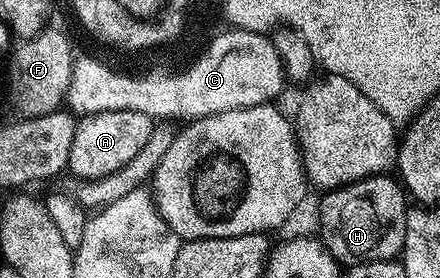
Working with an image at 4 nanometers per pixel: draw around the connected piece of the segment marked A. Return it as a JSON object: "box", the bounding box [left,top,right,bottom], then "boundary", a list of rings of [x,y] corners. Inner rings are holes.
{"box":[69,112,155,180],"boundary":[[[100,112],[99,114],[85,115],[78,122],[76,136],[72,140],[69,173],[74,173],[75,179],[89,180],[103,178],[116,172],[116,168],[124,168],[124,164],[128,164],[128,160],[132,160],[132,156],[136,156],[136,152],[140,152],[140,148],[144,148],[144,144],[150,133],[153,132],[155,125],[155,119],[149,118],[144,112]]]}

